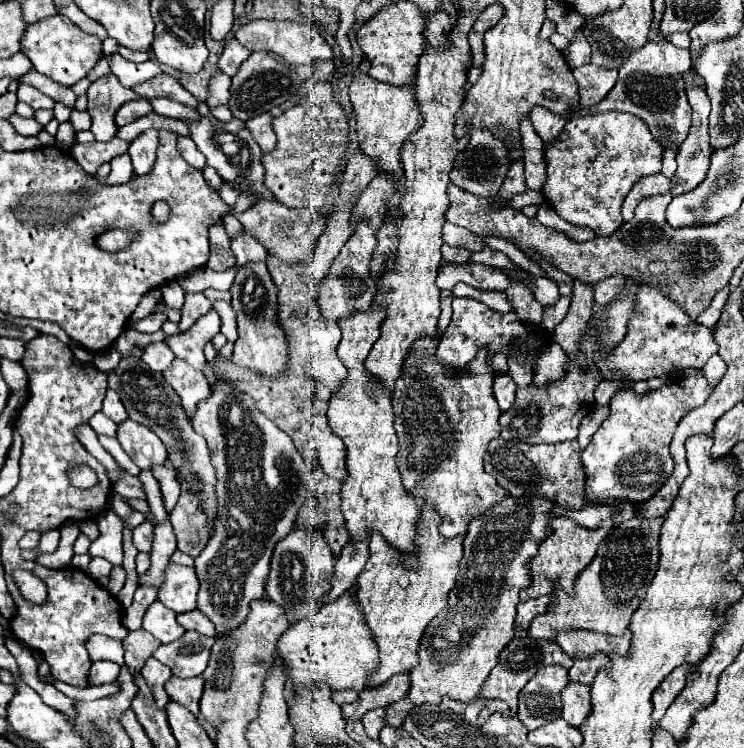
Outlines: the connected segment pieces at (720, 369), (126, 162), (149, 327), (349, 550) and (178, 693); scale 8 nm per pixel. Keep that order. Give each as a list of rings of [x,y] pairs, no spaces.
[[[714,354],[706,362],[706,366],[702,368],[702,372],[704,372],[704,376],[706,376],[706,380],[708,380],[710,386],[718,386],[720,380],[722,380],[722,376],[724,376],[724,372],[726,372],[726,362],[718,354]]]
[[[128,154],[116,156],[110,164],[112,164],[112,172],[110,172],[110,176],[104,180],[106,186],[120,186],[120,184],[130,182],[134,168],[132,168],[132,160],[130,160]]]
[[[158,312],[158,314],[152,314],[148,318],[142,318],[140,322],[136,322],[132,328],[138,330],[138,332],[156,332],[162,328],[162,324],[166,322],[166,314]]]
[[[370,538],[358,540],[358,542],[348,542],[342,548],[340,558],[336,558],[336,562],[334,562],[332,590],[324,598],[326,602],[336,600],[340,594],[348,592],[356,584],[356,578],[364,570],[366,560],[368,560],[368,542],[370,542]]]
[[[172,676],[166,682],[166,692],[170,698],[182,706],[186,706],[194,716],[198,716],[198,702],[204,690],[204,678],[190,678],[190,680],[180,680]]]

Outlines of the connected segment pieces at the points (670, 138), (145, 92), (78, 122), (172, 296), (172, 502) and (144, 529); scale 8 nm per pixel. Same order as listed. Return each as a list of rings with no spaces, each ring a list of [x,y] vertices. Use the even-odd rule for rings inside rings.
[[[650,42],[640,50],[634,50],[632,58],[654,58],[654,78],[652,72],[644,72],[644,70],[638,70],[638,76],[622,76],[612,88],[612,94],[608,94],[608,98],[604,98],[604,102],[600,102],[596,110],[580,110],[574,112],[574,116],[586,116],[586,114],[608,112],[608,110],[628,112],[644,120],[652,136],[664,146],[670,142],[680,146],[690,132],[690,114],[692,114],[684,92],[684,80],[682,80],[684,72],[690,70],[688,50],[680,50],[668,42],[660,42],[660,44]]]
[[[158,74],[142,84],[132,86],[132,90],[138,96],[146,96],[146,98],[170,98],[176,100],[180,104],[186,104],[190,108],[198,106],[198,100],[192,98],[192,94],[188,94],[188,90],[184,90],[172,76],[168,74]]]
[[[72,110],[72,116],[70,116],[70,124],[74,126],[74,130],[90,130],[90,114],[88,112],[78,112],[78,110]]]
[[[176,282],[164,283],[160,290],[167,306],[181,309],[184,304],[185,293]]]
[[[156,466],[156,470],[152,470],[152,474],[160,482],[166,512],[172,512],[172,508],[176,506],[178,496],[180,496],[180,484],[178,484],[178,478],[176,478],[176,470],[166,468],[166,466]]]
[[[144,520],[144,524],[140,524],[138,528],[134,528],[134,546],[138,548],[138,552],[150,552],[152,528],[154,526],[148,520]]]

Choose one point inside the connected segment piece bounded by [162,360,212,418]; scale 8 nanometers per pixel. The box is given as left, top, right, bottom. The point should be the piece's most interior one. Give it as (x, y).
(192, 386)

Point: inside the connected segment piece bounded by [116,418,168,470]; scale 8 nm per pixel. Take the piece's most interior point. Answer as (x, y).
(140, 443)

